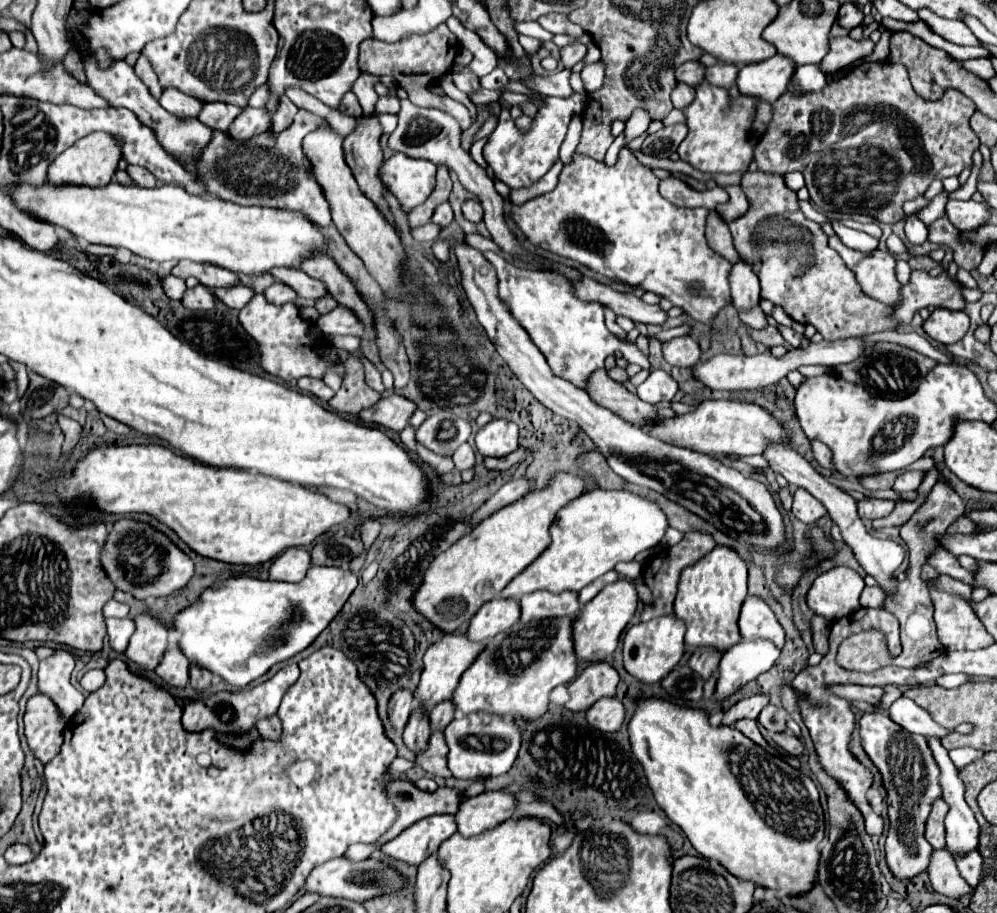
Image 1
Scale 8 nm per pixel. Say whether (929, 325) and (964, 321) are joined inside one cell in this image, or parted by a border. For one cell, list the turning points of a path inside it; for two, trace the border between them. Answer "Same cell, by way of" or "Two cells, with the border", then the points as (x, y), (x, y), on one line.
Same cell, by way of (947, 323)

